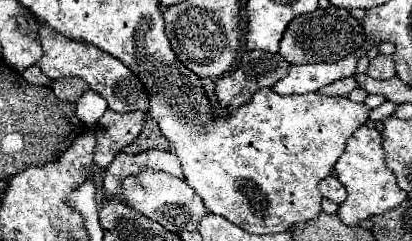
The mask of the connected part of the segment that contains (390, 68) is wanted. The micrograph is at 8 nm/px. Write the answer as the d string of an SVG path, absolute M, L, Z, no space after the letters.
M376 55L374 59L370 59L370 67L368 67L368 75L372 79L390 79L396 75L396 69L394 69L394 61L390 55Z

